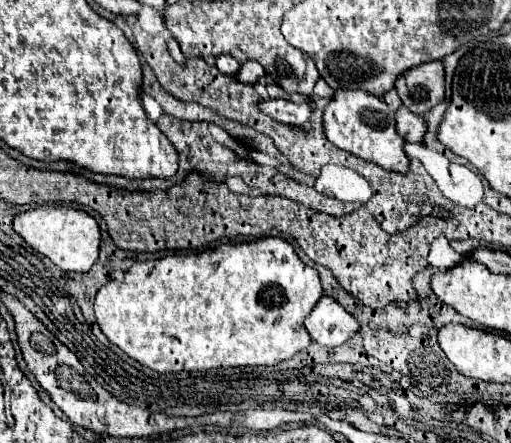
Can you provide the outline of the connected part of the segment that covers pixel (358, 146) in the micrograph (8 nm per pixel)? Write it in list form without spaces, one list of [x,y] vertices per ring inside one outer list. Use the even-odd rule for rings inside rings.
[[[338,89],[334,93],[332,101],[324,109],[324,135],[330,143],[340,147],[342,151],[348,151],[364,161],[372,161],[386,171],[396,171],[396,173],[408,171],[408,157],[402,149],[404,141],[402,141],[402,137],[398,137],[398,133],[394,129],[394,111],[380,97],[374,97],[362,89]]]

